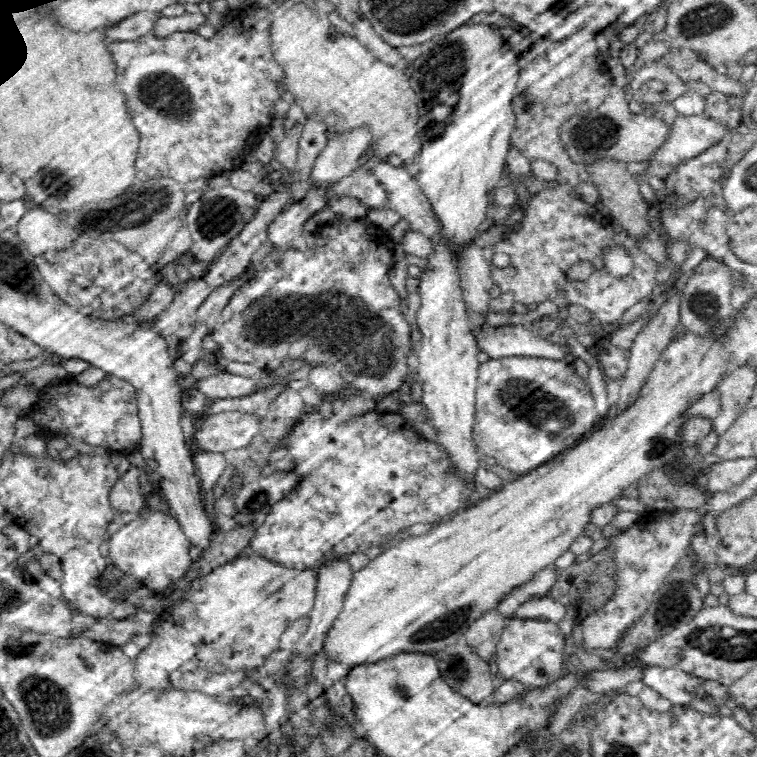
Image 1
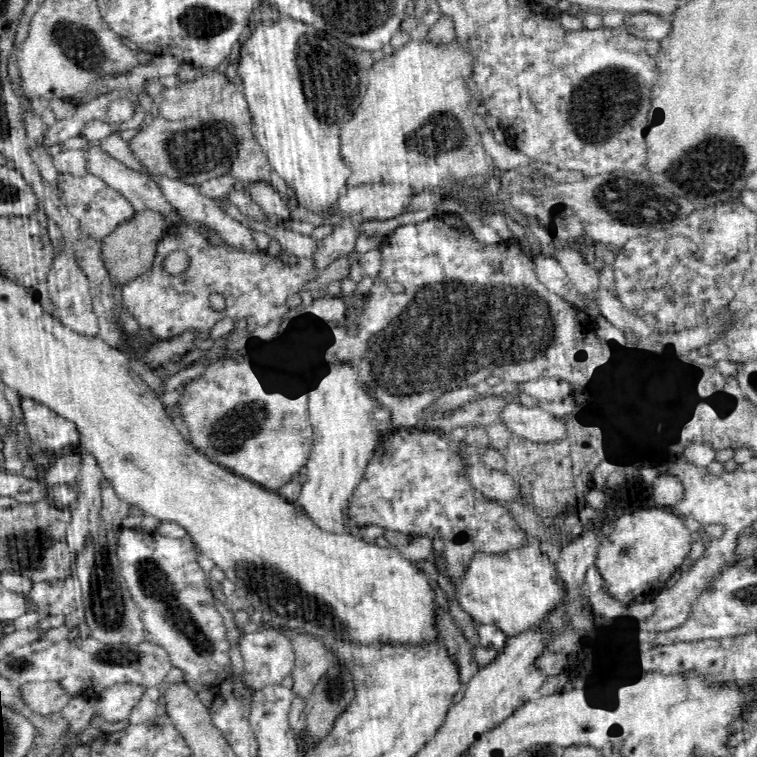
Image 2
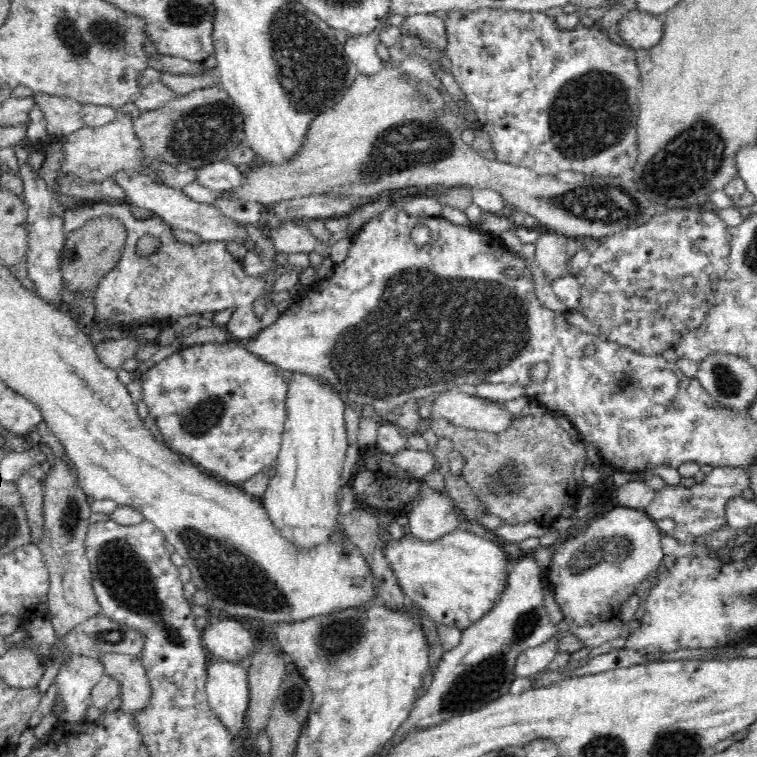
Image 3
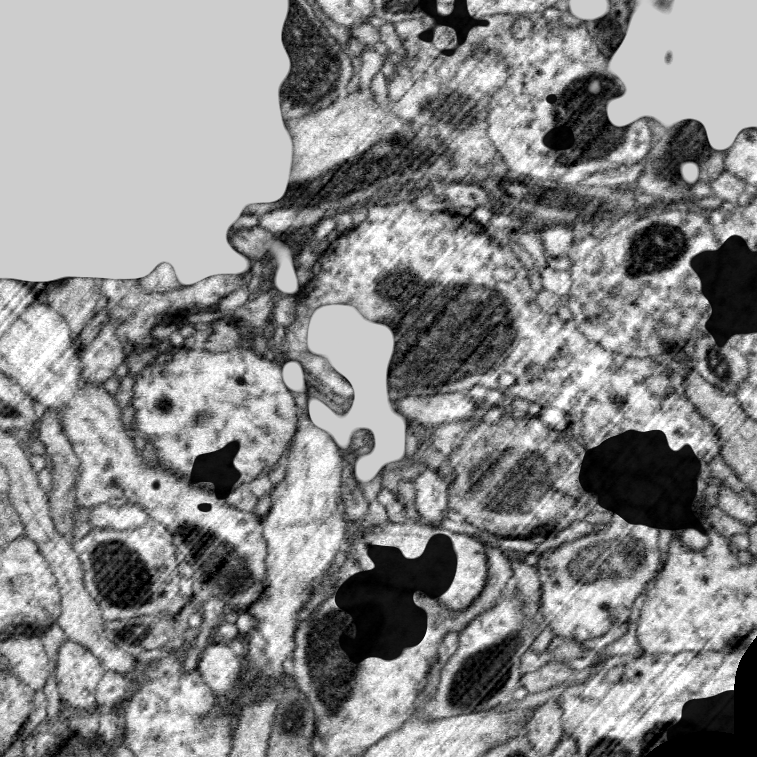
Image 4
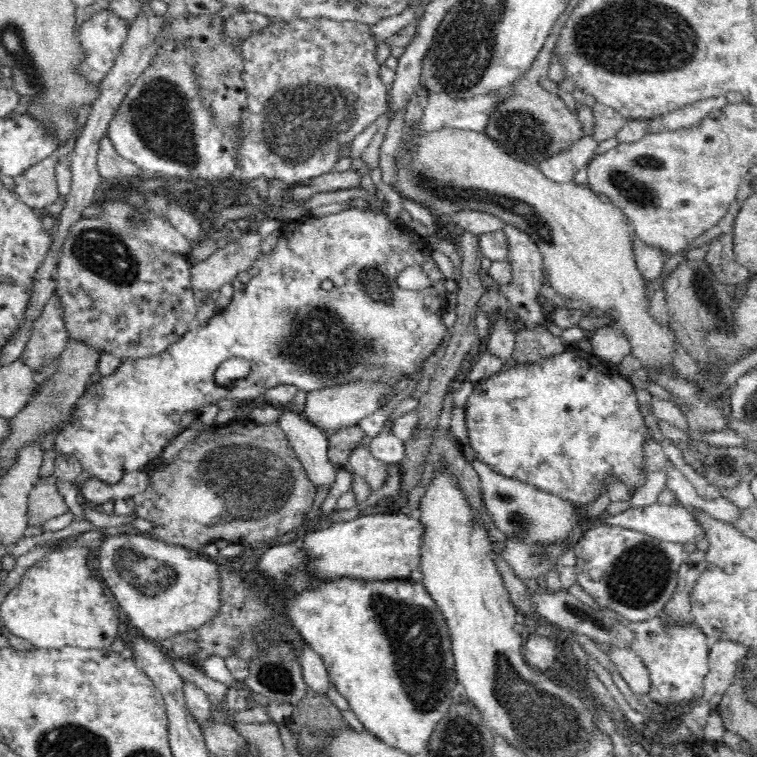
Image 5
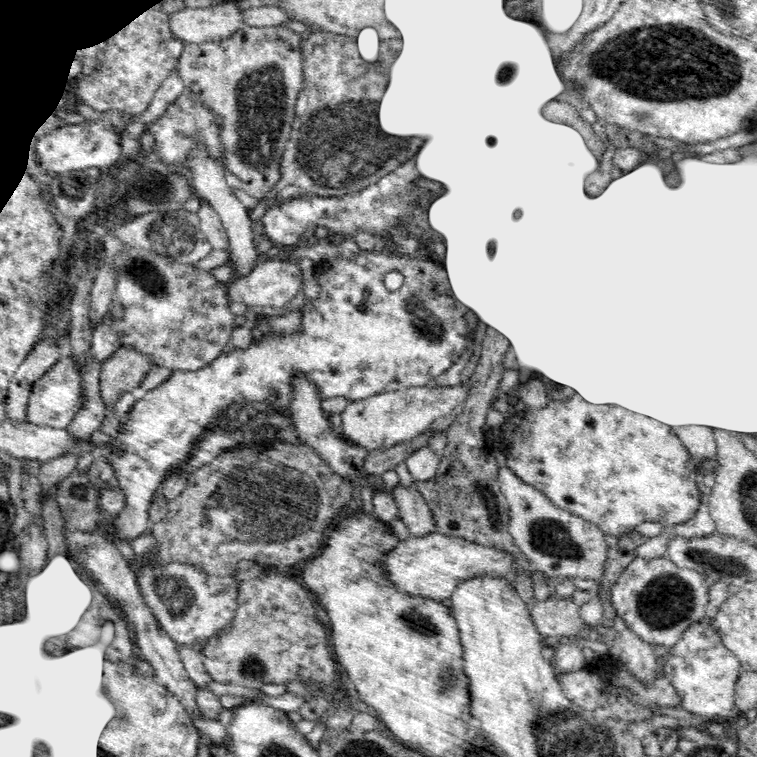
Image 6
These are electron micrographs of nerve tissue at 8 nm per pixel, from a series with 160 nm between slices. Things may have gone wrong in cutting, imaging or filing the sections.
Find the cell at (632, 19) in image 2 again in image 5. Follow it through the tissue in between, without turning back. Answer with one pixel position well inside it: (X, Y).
(101, 35)

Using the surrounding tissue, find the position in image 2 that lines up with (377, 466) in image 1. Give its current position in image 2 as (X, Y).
(411, 471)

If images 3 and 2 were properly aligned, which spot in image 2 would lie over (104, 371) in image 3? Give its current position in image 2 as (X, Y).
(132, 387)

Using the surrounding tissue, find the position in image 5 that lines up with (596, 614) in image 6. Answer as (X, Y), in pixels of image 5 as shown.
(569, 590)

